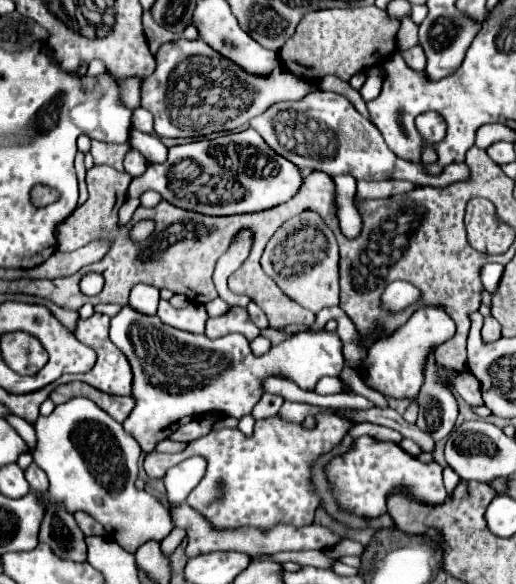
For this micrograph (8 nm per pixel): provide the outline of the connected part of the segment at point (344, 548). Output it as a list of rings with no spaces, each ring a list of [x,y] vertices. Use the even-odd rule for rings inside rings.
[[[344,539],[336,546],[330,549],[326,549],[325,554],[327,554],[329,557],[335,560],[338,560],[338,558],[346,555],[360,556],[364,552],[365,548],[366,546],[362,545],[359,542],[350,539]]]

